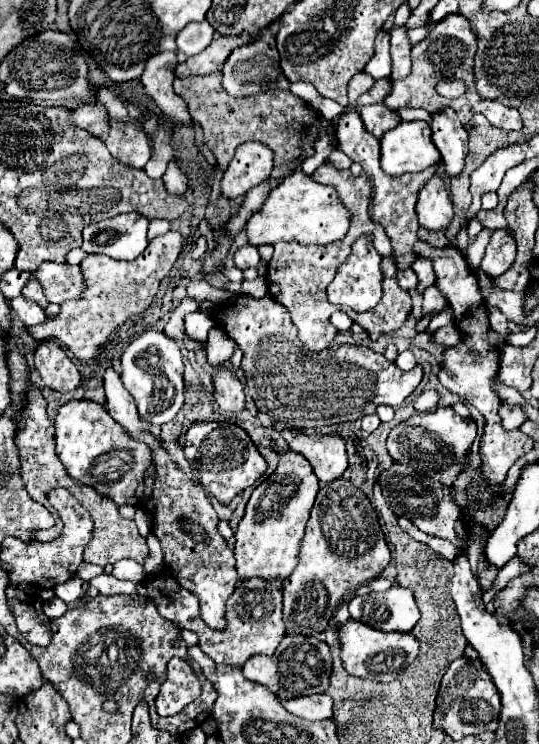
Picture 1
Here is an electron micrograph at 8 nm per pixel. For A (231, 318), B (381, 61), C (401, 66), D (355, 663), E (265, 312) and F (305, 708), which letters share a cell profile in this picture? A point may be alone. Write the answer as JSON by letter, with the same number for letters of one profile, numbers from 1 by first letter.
{"A":1,"B":2,"C":3,"D":4,"E":1,"F":5}

